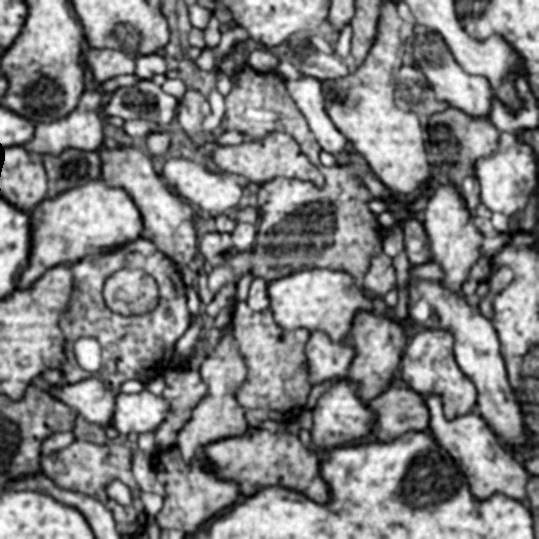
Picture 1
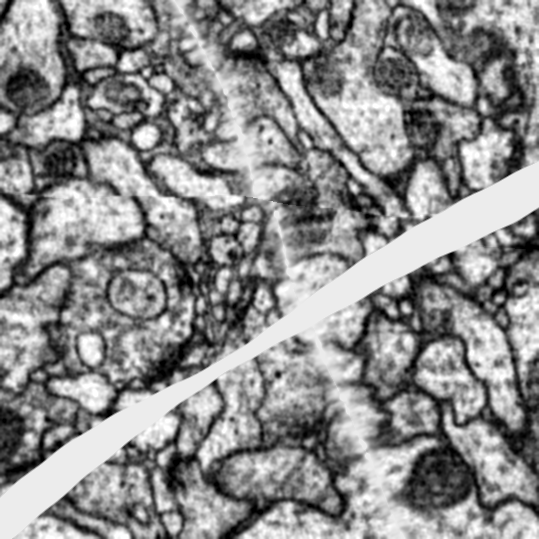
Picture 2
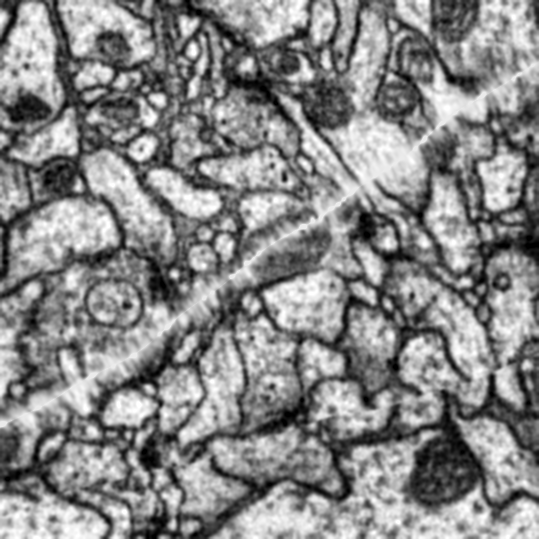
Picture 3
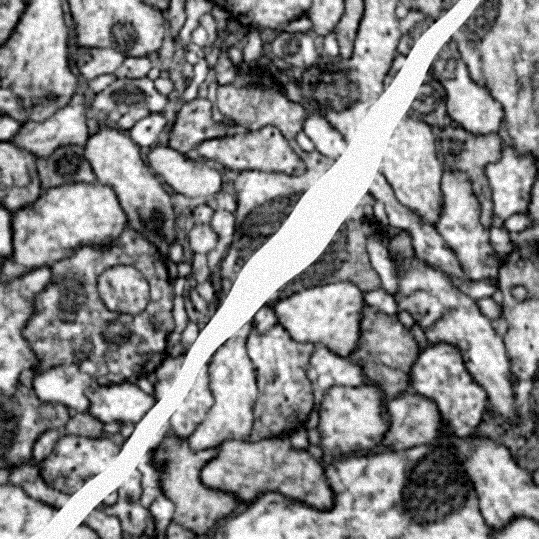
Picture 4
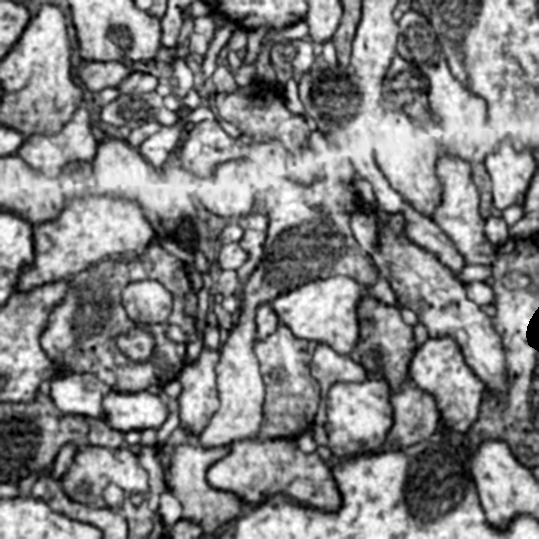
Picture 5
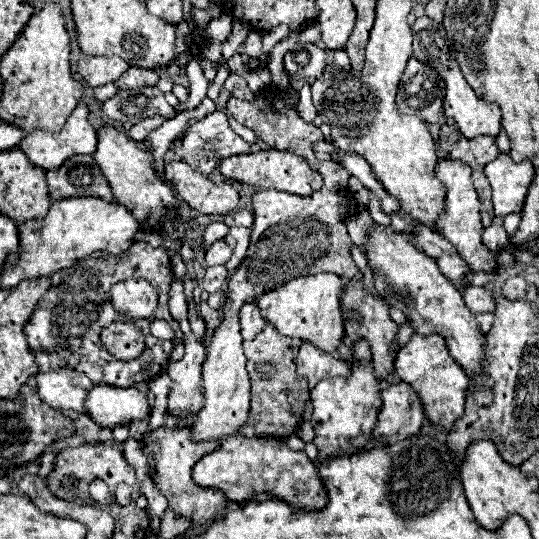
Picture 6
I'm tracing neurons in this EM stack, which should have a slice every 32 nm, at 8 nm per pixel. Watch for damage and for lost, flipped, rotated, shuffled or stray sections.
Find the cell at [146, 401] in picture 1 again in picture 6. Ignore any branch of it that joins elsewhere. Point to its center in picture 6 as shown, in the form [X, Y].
[111, 407]

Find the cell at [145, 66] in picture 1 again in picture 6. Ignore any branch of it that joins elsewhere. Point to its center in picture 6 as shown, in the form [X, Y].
[134, 78]

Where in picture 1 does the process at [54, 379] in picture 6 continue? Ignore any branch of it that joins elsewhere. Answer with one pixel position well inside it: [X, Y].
[91, 398]

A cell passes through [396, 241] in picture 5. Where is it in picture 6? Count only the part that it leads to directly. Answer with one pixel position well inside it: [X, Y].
[408, 280]

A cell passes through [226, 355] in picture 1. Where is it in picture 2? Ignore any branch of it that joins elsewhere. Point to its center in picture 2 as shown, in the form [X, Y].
[240, 383]

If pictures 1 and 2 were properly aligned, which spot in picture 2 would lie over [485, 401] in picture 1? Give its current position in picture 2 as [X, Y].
[497, 404]

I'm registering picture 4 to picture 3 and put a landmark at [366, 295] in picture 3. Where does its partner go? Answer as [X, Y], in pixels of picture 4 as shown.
[383, 307]

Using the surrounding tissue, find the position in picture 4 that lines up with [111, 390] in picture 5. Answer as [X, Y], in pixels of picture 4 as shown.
[91, 381]

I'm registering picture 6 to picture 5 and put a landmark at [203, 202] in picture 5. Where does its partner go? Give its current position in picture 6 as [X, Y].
[190, 201]

